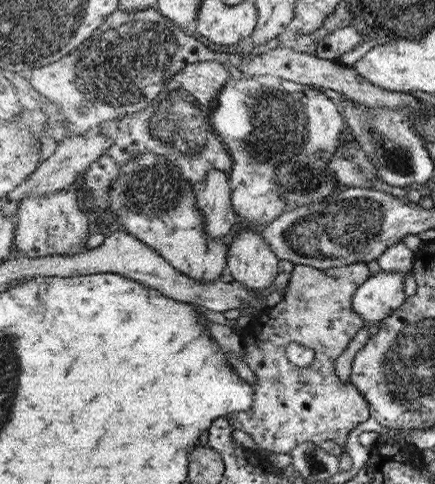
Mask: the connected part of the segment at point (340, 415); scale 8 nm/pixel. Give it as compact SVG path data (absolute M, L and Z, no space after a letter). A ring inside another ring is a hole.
M354 263L344 267L321 270L310 265L294 265L283 300L274 308L266 308L253 317L251 324L240 334L246 348L243 360L258 377L253 386L256 401L246 412L234 412L226 416L236 430L250 434L258 448L276 454L290 454L302 442L311 442L320 446L326 440L332 440L345 450L348 434L371 416L369 403L356 385L342 384L336 378L334 360L346 350L348 342L362 328L361 316L353 309L353 296L357 288L370 277L367 263ZM298 343L313 348L315 357L310 366L296 366L287 359L286 347Z

